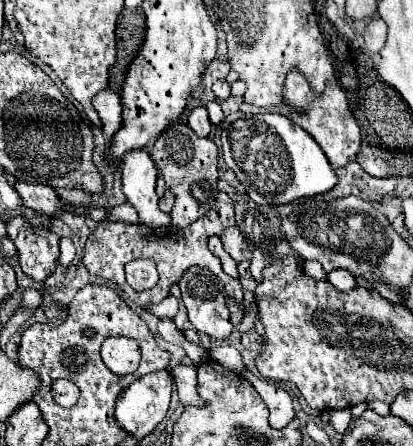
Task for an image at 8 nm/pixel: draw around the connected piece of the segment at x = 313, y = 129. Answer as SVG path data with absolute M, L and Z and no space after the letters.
M291 69L285 79L285 89L283 89L283 105L273 107L273 111L279 111L287 115L291 121L295 121L299 127L303 127L323 149L327 155L329 163L337 167L345 167L351 157L357 155L359 145L361 145L361 129L349 109L347 97L337 81L327 81L323 93L315 93L307 79L303 77L301 71Z

